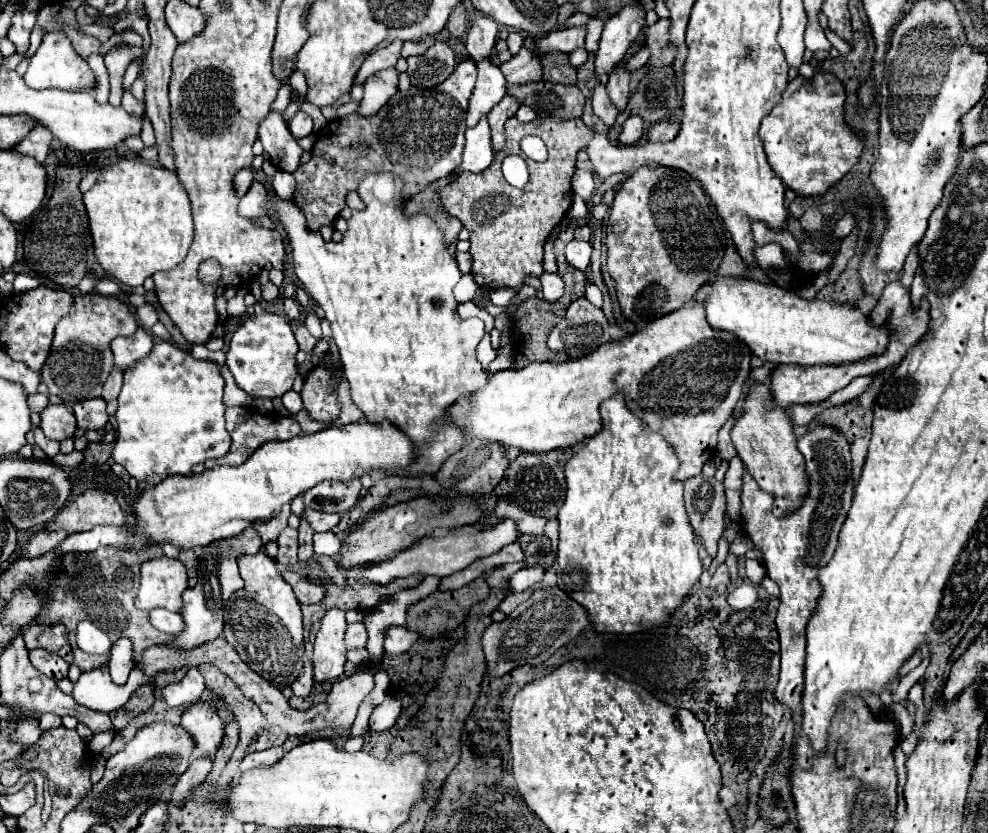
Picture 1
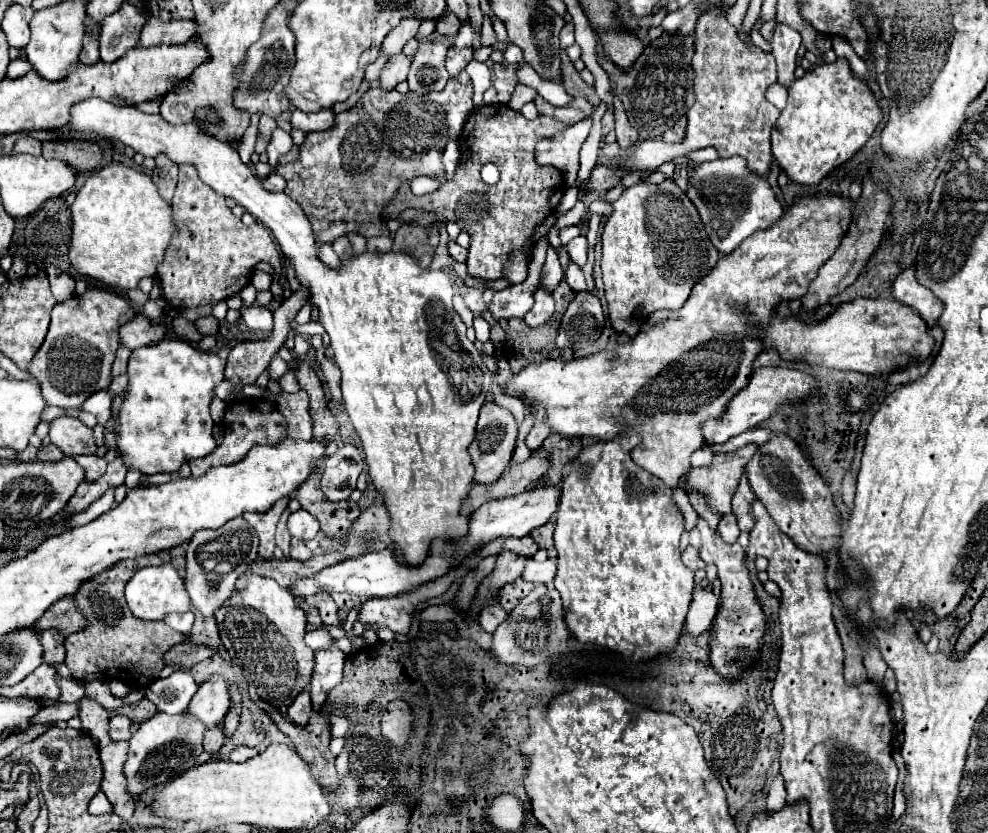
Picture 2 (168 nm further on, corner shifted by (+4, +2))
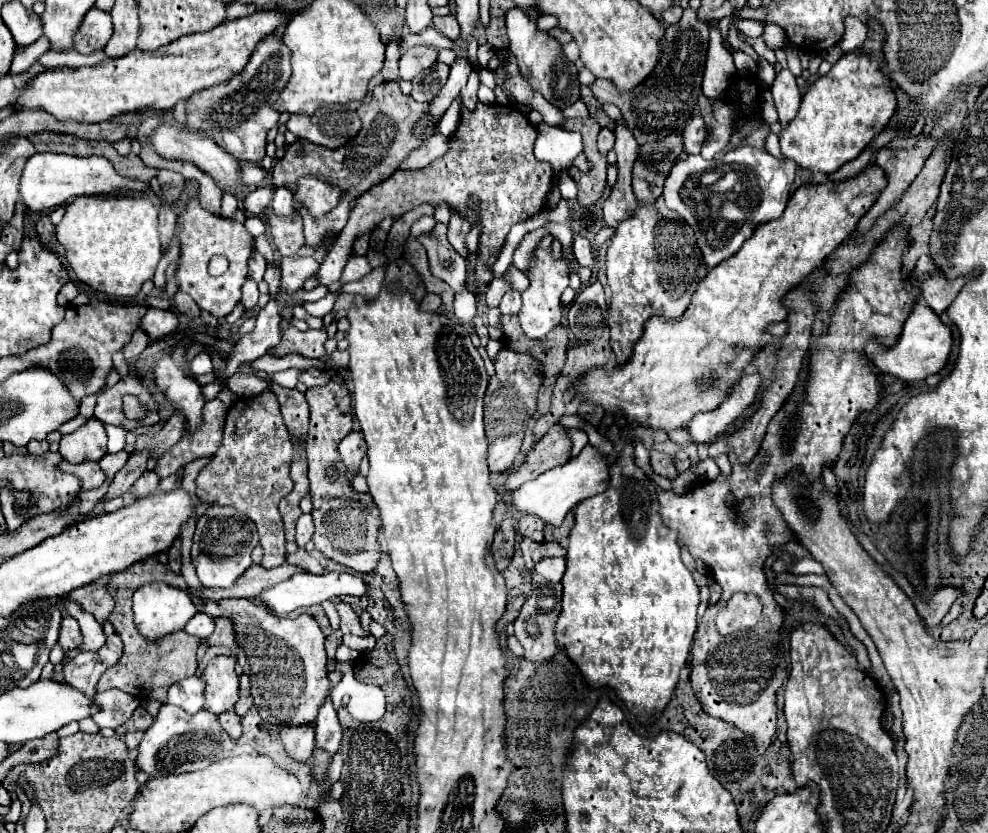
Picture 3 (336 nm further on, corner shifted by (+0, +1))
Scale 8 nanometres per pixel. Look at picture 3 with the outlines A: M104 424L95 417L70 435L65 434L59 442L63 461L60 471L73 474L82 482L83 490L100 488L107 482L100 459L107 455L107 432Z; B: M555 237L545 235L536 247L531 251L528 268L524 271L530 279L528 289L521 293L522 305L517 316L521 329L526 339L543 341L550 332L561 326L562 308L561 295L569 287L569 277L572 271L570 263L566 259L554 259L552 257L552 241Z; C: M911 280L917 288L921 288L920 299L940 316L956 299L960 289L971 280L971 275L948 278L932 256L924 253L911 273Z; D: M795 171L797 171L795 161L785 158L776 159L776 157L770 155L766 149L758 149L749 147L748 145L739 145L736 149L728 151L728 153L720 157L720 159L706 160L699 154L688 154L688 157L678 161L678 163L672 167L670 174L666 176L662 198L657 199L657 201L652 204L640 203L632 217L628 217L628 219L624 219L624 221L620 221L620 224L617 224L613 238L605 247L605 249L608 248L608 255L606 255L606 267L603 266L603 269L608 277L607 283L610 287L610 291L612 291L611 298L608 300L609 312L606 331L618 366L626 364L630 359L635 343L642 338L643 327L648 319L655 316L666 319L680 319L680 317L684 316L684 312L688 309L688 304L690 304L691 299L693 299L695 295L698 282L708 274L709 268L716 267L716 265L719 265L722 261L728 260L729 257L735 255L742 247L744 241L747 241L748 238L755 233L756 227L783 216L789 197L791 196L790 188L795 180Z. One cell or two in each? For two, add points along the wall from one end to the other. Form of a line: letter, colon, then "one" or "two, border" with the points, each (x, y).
A: two, border (63, 460), (65, 459), (73, 463), (84, 460), (95, 460), (98, 462)
B: one
C: one
D: two, border (662, 197), (665, 205), (692, 229), (695, 243), (700, 251), (700, 257), (708, 268)

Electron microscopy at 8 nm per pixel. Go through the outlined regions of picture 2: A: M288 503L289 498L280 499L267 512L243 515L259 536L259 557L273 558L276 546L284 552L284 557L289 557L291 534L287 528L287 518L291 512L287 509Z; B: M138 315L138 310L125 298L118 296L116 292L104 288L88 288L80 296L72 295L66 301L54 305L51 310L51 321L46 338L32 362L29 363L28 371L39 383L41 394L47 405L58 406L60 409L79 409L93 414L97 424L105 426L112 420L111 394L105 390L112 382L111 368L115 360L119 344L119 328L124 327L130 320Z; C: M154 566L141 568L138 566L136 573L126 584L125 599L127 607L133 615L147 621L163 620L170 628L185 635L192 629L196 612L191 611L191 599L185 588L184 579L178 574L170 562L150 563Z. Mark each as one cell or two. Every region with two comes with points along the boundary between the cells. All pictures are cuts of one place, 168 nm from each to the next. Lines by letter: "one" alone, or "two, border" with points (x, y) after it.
A: two, border (286, 508), (275, 527), (275, 546)
B: two, border (104, 389), (99, 389), (92, 393), (81, 404), (81, 407)
C: two, border (190, 611), (170, 612), (163, 619)

